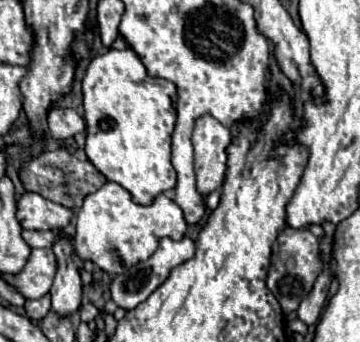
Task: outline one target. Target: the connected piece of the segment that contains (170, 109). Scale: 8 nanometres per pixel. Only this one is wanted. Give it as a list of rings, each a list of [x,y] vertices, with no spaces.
[[[109,49],[91,59],[83,77],[83,109],[87,123],[85,153],[113,183],[125,187],[133,201],[151,205],[157,195],[177,183],[171,165],[171,135],[177,121],[177,87],[147,75],[133,49]]]

